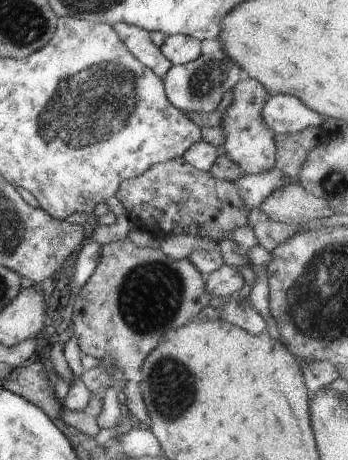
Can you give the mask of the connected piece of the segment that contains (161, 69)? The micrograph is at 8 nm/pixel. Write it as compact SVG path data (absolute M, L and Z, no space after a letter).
M116 22L112 28L126 48L144 66L151 68L156 76L162 78L172 68L173 64L162 54L161 48L154 44L146 29L124 22Z

